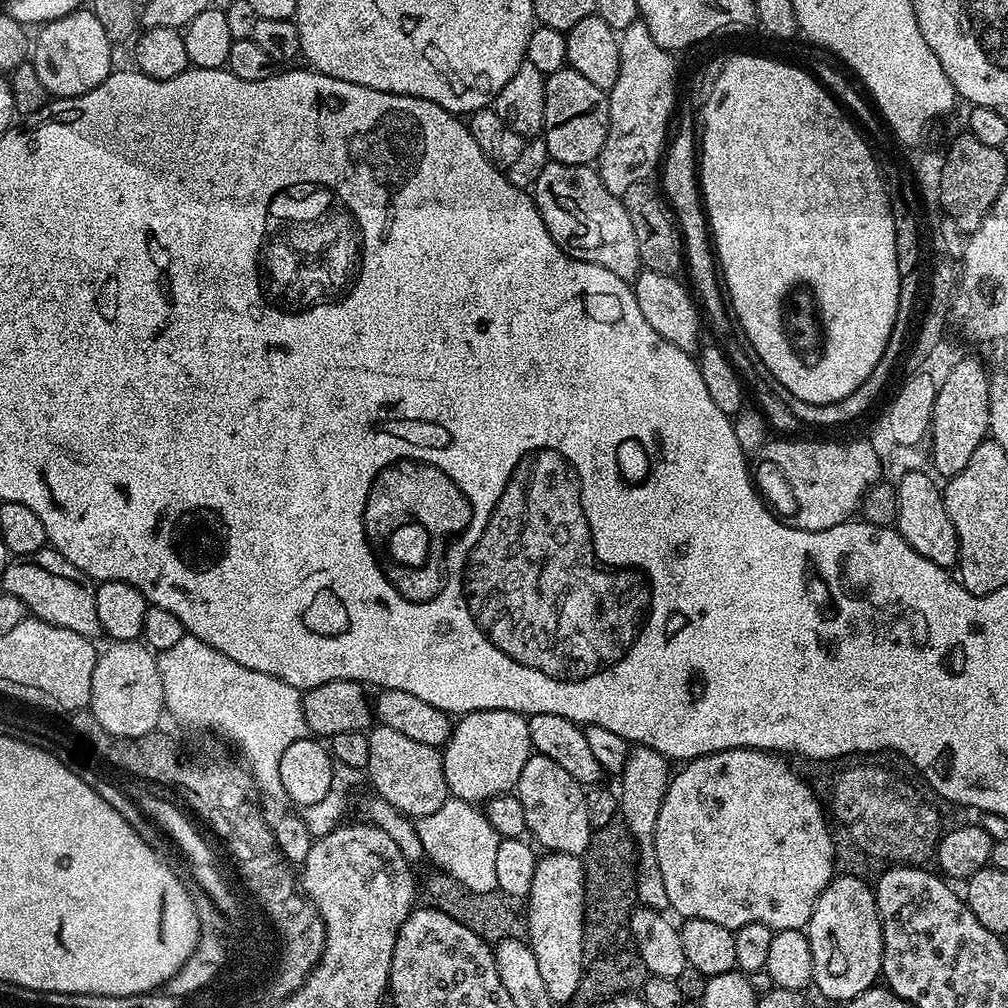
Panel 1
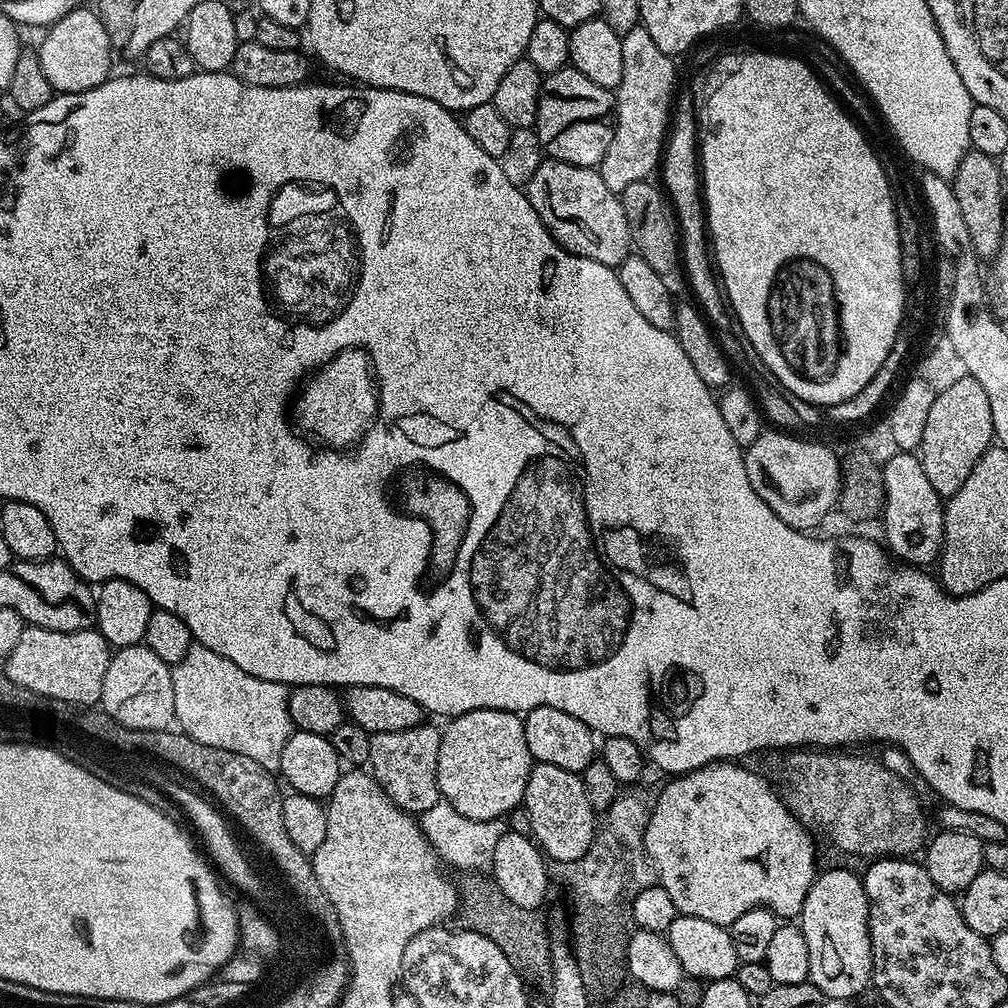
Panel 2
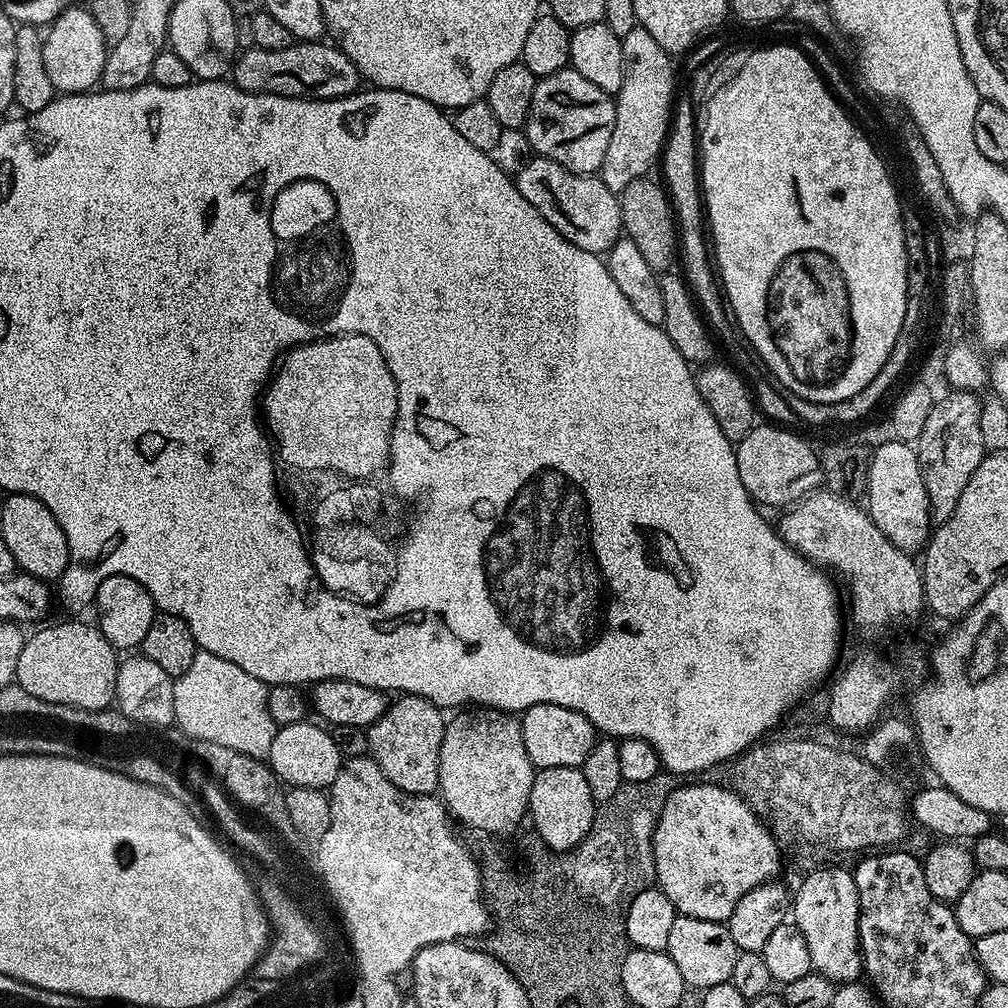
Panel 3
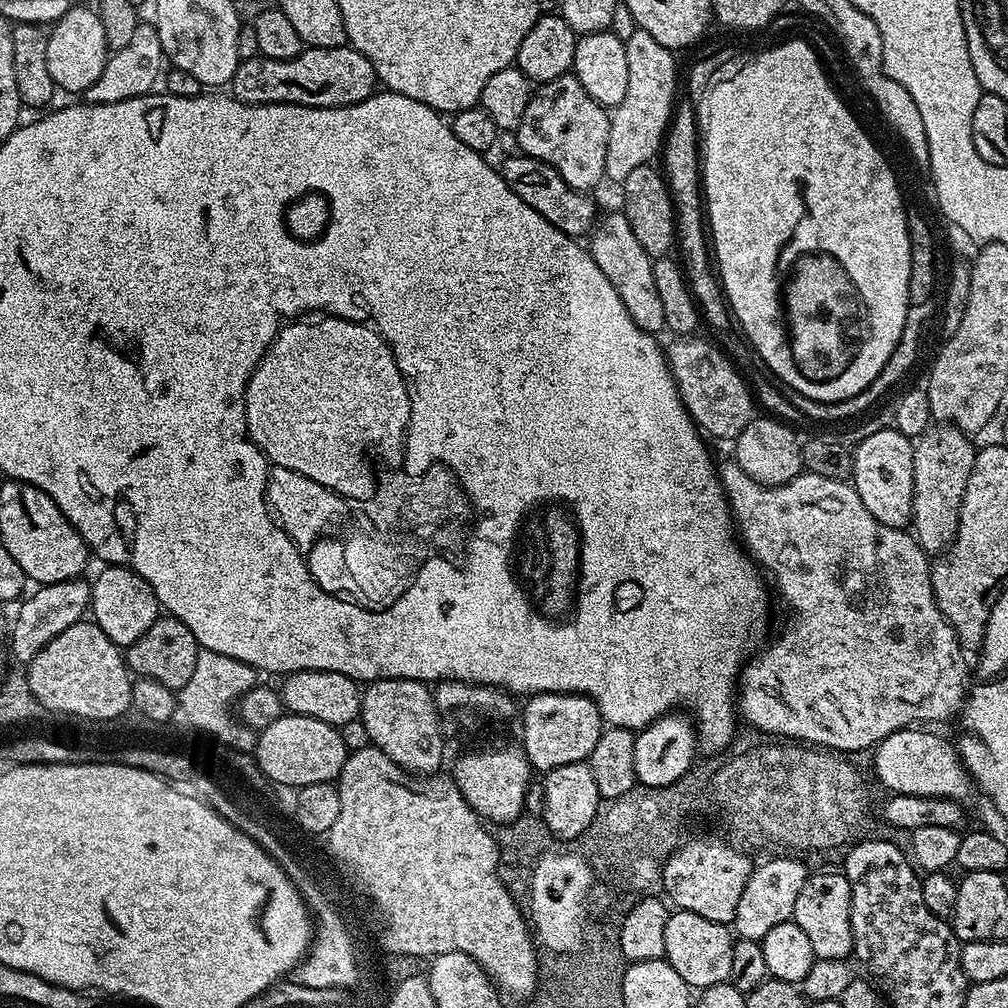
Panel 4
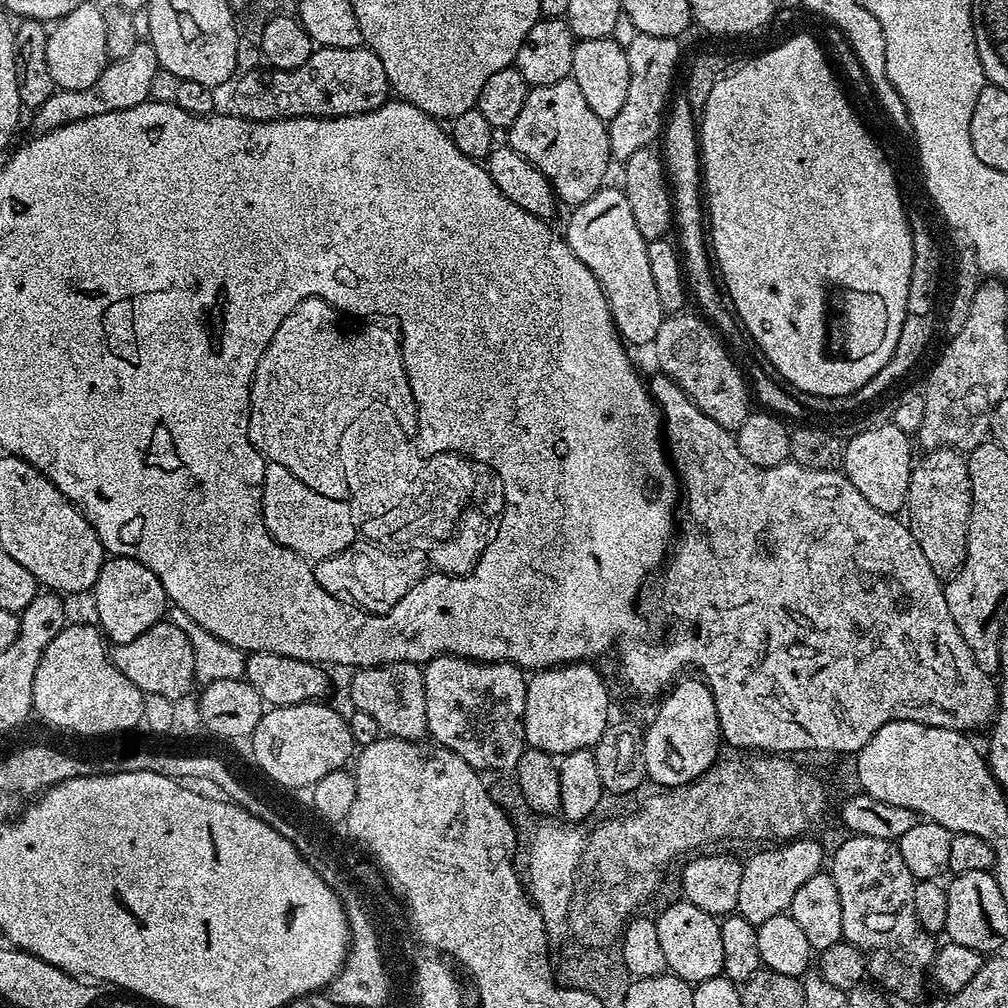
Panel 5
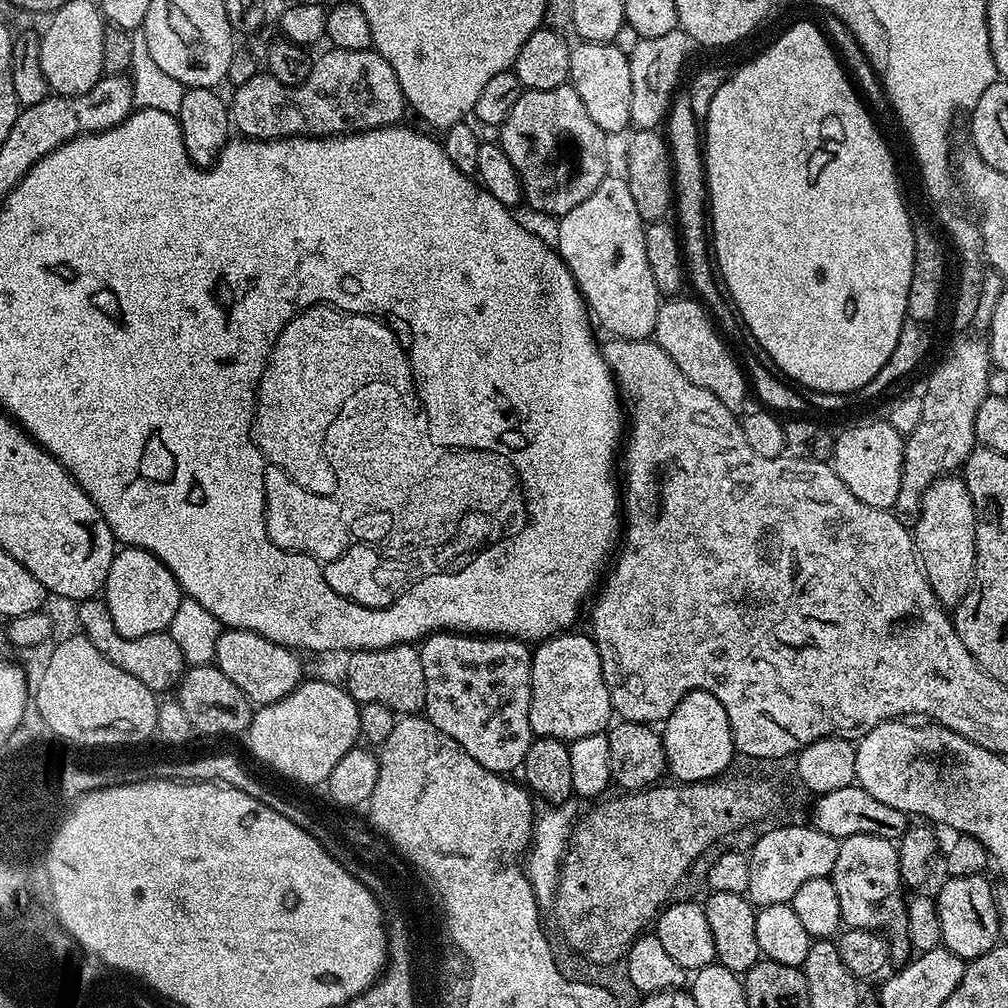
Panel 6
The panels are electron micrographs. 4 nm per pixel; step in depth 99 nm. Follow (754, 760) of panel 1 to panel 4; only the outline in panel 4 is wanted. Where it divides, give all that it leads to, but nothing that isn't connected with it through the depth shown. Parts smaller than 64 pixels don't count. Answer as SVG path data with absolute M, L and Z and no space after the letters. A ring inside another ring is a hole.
M687 840L679 845L678 850L664 864L662 885L668 891L667 899L672 904L676 903L675 907L681 912L702 914L702 918L710 918L710 922L731 925L738 910L738 898L742 898L742 890L746 890L746 882L752 873L753 861L748 861L739 847L731 848L724 840Z

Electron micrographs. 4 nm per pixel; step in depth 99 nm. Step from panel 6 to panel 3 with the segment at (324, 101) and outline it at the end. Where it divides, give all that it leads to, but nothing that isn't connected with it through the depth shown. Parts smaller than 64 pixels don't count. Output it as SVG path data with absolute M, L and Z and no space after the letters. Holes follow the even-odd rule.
M293 42L290 46L286 46L286 50L262 50L255 46L245 48L237 55L231 69L230 80L236 87L241 88L244 92L261 92L262 94L274 94L275 96L289 96L290 98L298 98L301 96L304 100L333 100L334 98L342 98L343 96L351 96L353 92L361 87L362 77L359 70L354 66L354 62L350 62L350 58L346 58L344 51L336 47L335 43L327 42Z

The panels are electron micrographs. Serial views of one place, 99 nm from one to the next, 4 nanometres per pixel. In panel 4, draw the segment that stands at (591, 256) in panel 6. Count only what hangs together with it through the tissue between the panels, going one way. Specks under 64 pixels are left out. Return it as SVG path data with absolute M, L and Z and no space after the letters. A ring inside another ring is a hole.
M620 210L610 213L609 216L601 215L591 229L591 236L592 241L587 241L586 244L588 253L592 255L594 262L598 262L598 270L602 270L602 274L606 274L606 278L610 278L610 286L614 286L614 290L618 290L618 298L622 298L622 306L626 306L630 318L634 318L634 322L642 330L653 334L663 333L666 313L662 310L662 298L658 298L658 286L654 286L653 257L648 256L646 250L642 250L642 242L638 242L638 238L634 238L634 230L630 230L627 216Z

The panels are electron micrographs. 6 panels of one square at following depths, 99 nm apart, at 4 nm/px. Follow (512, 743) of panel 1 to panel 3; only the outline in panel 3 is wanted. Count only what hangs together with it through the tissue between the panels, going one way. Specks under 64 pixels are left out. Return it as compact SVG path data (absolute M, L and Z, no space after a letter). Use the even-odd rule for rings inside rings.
M478 710L476 714L466 714L467 712L457 713L457 716L453 721L452 719L445 725L442 748L439 750L439 795L441 800L445 803L445 807L449 813L456 819L456 817L462 821L462 824L467 827L478 828L478 830L484 830L488 835L503 836L514 829L516 829L520 822L528 814L528 804L530 798L530 789L533 786L533 778L536 773L536 769L530 762L529 754L526 753L525 742L522 740L522 732L519 721L509 713L502 713L498 710Z

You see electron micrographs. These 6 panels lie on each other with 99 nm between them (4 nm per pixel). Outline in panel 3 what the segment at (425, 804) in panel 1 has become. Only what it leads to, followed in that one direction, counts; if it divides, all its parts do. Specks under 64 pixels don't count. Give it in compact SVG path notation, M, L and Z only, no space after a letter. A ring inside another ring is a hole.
M397 695L389 703L388 708L366 730L368 734L368 751L373 760L378 762L382 774L398 790L409 792L415 796L430 796L439 789L439 750L442 748L442 740L446 725L445 713L421 696Z

